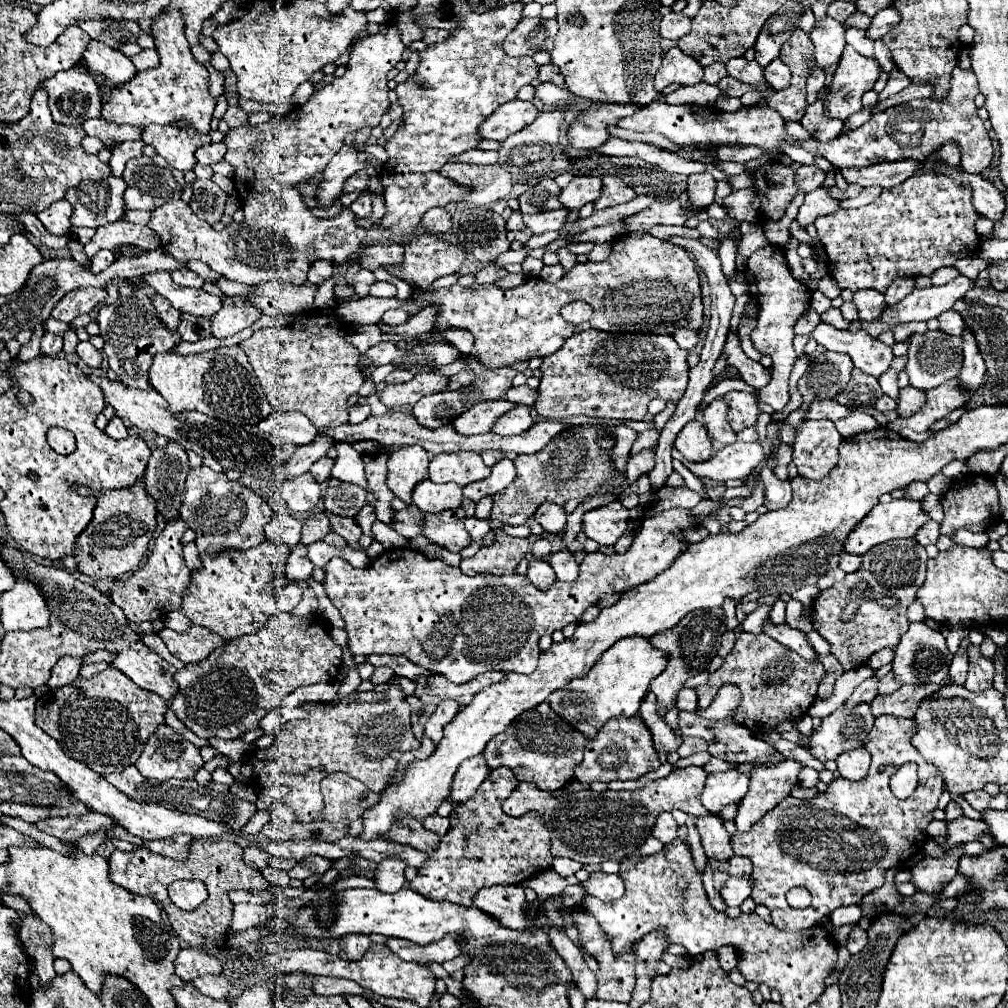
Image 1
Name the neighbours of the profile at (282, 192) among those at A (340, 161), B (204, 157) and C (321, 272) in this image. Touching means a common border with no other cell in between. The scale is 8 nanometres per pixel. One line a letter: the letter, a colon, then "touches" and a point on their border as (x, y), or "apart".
A: touches (333, 156)
B: touches (226, 149)
C: touches (314, 261)

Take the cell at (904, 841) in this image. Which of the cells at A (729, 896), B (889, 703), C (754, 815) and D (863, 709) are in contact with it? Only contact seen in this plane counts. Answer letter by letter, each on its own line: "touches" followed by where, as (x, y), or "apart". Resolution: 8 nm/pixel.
A: touches (753, 884)
B: touches (894, 716)
C: touches (763, 816)
D: touches (869, 731)

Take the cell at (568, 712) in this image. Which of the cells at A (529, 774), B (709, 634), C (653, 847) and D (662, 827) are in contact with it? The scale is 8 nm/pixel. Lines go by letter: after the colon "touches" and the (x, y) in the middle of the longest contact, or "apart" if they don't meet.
A: touches (566, 721)
B: touches (665, 664)
C: apart
D: apart

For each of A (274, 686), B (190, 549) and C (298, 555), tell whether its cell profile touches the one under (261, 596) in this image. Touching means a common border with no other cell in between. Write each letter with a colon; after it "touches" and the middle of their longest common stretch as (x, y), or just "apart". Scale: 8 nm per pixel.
A: touches (257, 630)
B: touches (200, 563)
C: touches (287, 557)

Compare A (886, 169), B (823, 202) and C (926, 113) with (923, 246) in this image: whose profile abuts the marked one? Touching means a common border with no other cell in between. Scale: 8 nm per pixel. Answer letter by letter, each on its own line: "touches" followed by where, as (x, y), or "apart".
A: touches (907, 178)
B: touches (826, 214)
C: touches (942, 147)

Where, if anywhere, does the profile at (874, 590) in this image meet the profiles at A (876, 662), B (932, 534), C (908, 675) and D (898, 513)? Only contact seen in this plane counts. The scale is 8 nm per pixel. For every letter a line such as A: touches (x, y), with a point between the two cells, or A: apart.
A: touches (878, 651)
B: touches (918, 542)
C: touches (902, 635)
D: touches (898, 538)

